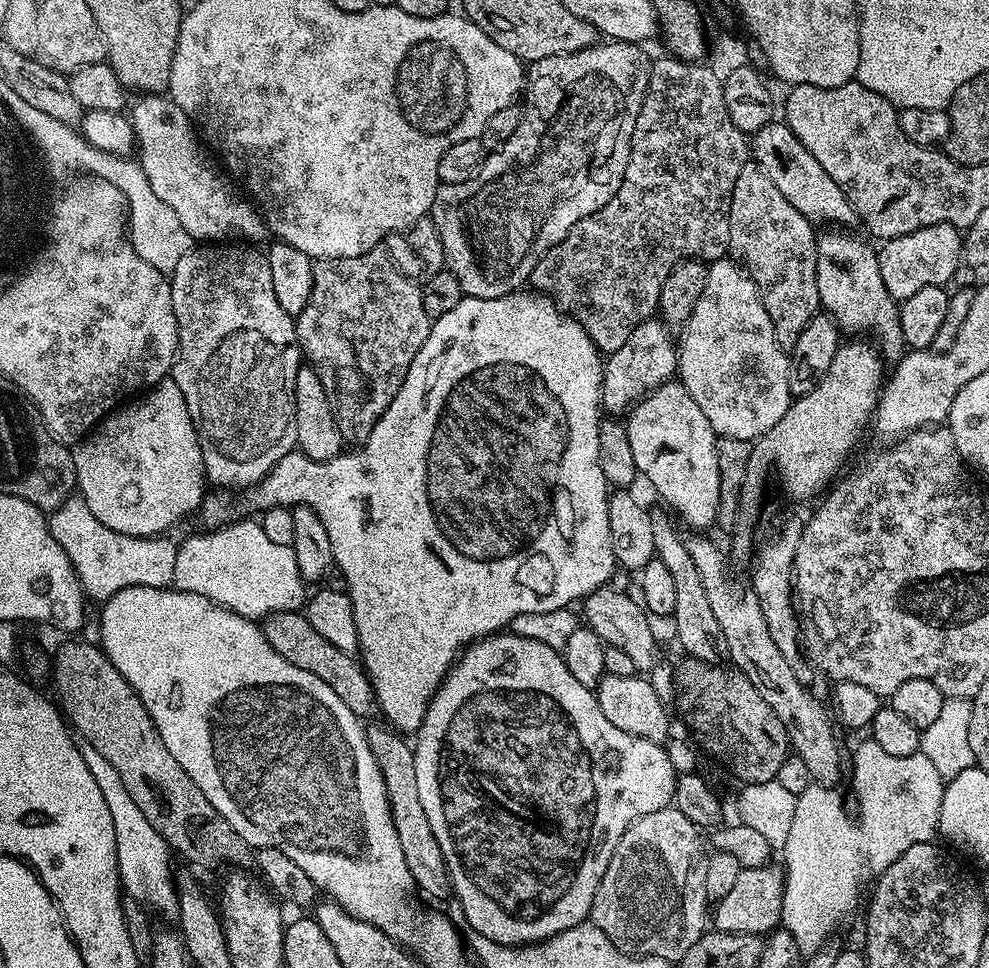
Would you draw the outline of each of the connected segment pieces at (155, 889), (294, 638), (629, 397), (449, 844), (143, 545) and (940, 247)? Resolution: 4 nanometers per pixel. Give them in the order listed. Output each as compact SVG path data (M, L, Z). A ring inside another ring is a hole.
M81 743L80 753L82 758L86 758L86 766L90 766L90 774L94 774L94 782L98 782L98 787L102 790L102 798L106 798L106 807L110 810L110 819L114 824L114 842L121 889L145 909L175 917L177 915L176 882L174 871L172 872L172 860L174 861L172 849L168 847L162 834L158 834L158 830L150 826L146 814L138 810L138 802L130 798L122 778L118 778L118 770L114 770L114 766L110 766L110 762L106 762L106 758L102 758L98 750L94 750L94 746Z
M303 611L299 612L276 612L263 621L264 637L286 658L286 662L294 662L298 670L310 670L310 674L322 678L355 716L367 718L373 711L377 711L378 705L376 695L372 689L372 683L368 681L368 673L364 671L363 663L355 655L343 652L338 646L331 645L330 642L322 638L308 621L307 615Z
M653 318L642 322L603 361L604 381L600 384L600 402L608 414L624 414L655 388L667 384L678 372L678 344L664 321Z
M501 630L491 636L484 637L482 640L475 640L473 644L468 645L460 653L460 659L444 675L440 689L432 695L432 701L428 703L422 726L414 736L414 778L418 782L418 795L420 795L422 801L422 810L426 810L426 818L430 821L430 830L434 830L434 838L438 838L438 846L442 846L444 864L448 867L448 882L451 895L453 897L456 895L456 900L460 903L461 910L464 911L465 922L473 928L471 931L475 935L490 938L497 946L503 944L513 946L539 944L541 940L549 940L554 934L562 934L562 930L570 930L570 926L585 923L589 919L592 910L594 894L598 890L598 882L602 882L602 874L606 874L606 866L610 866L614 846L618 846L622 834L626 834L626 830L635 820L642 818L646 814L654 814L673 803L672 795L676 789L677 775L674 766L670 766L670 758L664 753L661 745L650 742L646 738L634 738L634 734L626 734L626 730L618 730L618 726L606 722L606 714L602 714L602 706L598 706L595 691L582 686L582 682L578 682L578 678L574 678L574 674L570 674L570 666L566 666L564 657L559 651L552 649L546 642L536 641L534 637L526 637L513 630Z
M69 498L61 508L47 517L52 537L70 558L72 569L80 580L85 597L103 602L118 594L118 590L134 587L166 588L174 578L174 558L177 545L166 538L124 536L104 526L90 512L84 499Z
M935 224L905 236L883 241L878 252L882 282L897 302L910 298L922 286L944 286L962 268L962 232L953 224Z

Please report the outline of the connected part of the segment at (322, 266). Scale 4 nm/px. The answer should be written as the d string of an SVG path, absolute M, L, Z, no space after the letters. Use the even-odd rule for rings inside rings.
M383 247L358 254L358 258L317 260L312 270L314 284L310 302L306 302L306 310L295 317L296 340L307 367L312 368L318 382L322 382L322 390L326 390L326 402L330 402L340 437L345 445L360 446L370 430L374 430L378 418L382 418L386 406L390 406L394 394L398 394L406 370L410 370L410 362L414 362L418 350L422 350L422 342L426 342L430 334L433 317L428 316L426 306L422 306L421 285L402 275Z

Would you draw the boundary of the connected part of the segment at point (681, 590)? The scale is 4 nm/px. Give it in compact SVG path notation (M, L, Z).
M663 507L660 508L651 509L650 526L654 537L655 559L666 565L670 579L674 582L674 614L671 617L676 624L675 643L680 643L688 651L687 655L691 659L719 661L722 656L724 635L718 626L718 618L714 618L714 610L706 598L706 586L702 586L702 574L698 574L698 566L694 566L694 558L690 558L685 537L680 537L672 522L673 517Z

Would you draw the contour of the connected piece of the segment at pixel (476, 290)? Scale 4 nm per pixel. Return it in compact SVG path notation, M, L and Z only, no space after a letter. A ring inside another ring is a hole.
M597 42L592 47L583 48L577 52L531 61L526 72L527 79L530 81L526 88L528 101L522 104L523 112L518 122L518 130L514 130L514 134L510 134L510 138L506 138L506 142L499 148L489 151L485 155L482 170L474 178L457 184L441 183L439 190L434 194L430 218L434 222L434 226L438 226L438 238L442 238L442 250L447 271L452 272L454 278L458 278L458 286L462 286L465 296L502 298L506 294L517 291L523 285L520 283L523 280L525 283L531 277L534 266L542 258L542 254L546 254L546 250L558 246L558 242L562 242L562 238L566 238L570 234L570 230L577 222L602 210L602 206L606 206L606 202L610 202L610 198L614 198L614 194L626 174L626 166L630 162L634 130L638 122L638 114L642 110L642 102L646 98L650 56L647 56L643 52L644 50L638 44Z

